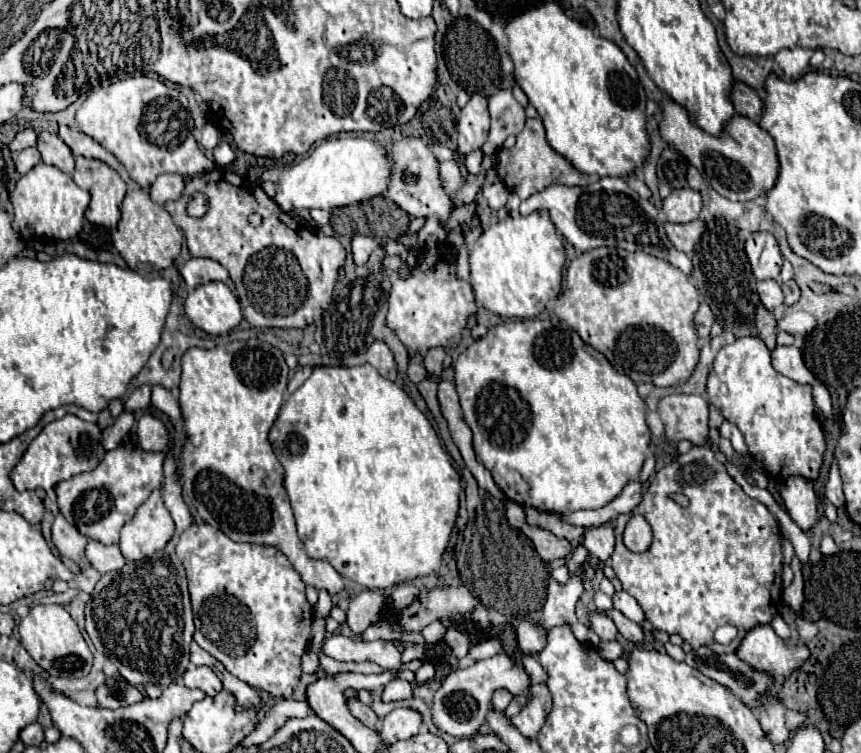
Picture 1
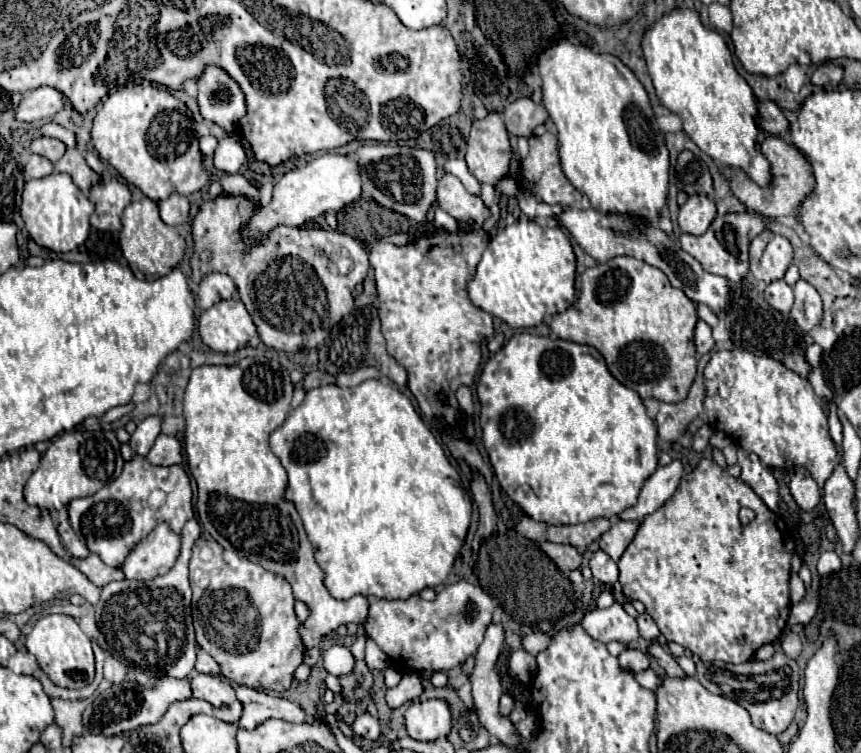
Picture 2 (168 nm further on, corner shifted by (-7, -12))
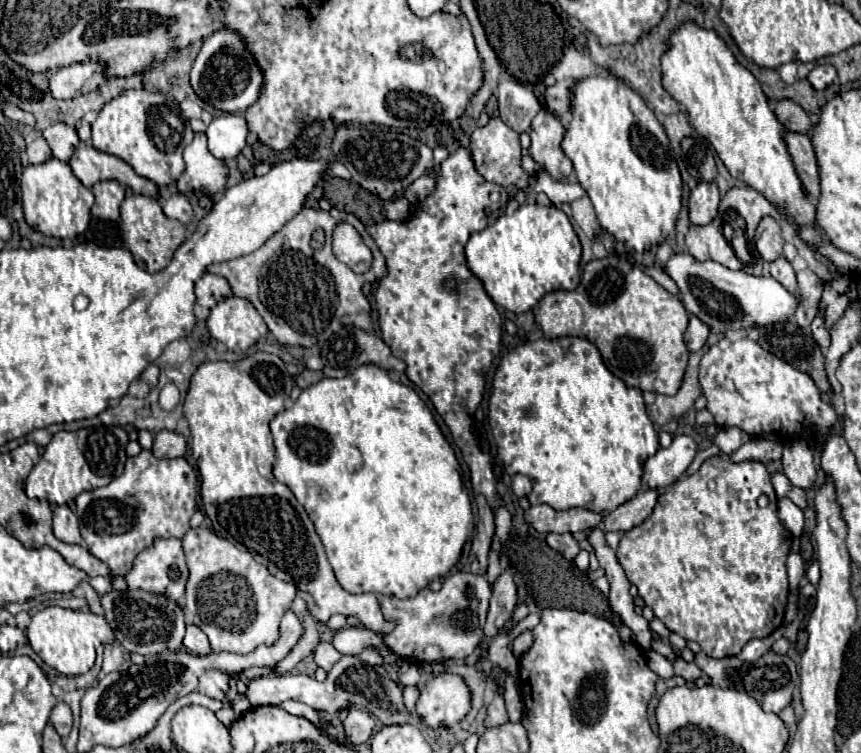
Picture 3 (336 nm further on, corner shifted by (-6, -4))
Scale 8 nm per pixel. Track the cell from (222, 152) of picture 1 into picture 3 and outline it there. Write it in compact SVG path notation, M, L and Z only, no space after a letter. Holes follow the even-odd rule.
M221 114L211 120L207 126L207 138L209 138L209 152L221 160L235 158L247 140L247 122L241 114Z

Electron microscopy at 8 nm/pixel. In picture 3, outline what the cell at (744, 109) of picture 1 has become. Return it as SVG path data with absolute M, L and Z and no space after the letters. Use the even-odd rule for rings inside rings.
M781 100L775 104L775 116L777 120L791 132L803 132L809 134L813 130L813 122L809 114L791 100Z

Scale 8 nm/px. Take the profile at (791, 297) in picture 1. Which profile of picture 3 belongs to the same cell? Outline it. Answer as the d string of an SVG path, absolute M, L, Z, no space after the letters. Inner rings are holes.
M811 270L797 272L797 282L799 282L797 292L801 292L801 308L797 308L795 318L801 328L809 328L809 324L817 316L817 300L821 300L825 282L817 278Z

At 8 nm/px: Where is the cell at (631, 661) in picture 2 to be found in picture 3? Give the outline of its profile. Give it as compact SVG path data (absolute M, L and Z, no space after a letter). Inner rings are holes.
M657 638L657 640L653 640L651 648L653 648L655 652L663 654L663 656L665 656L665 658L669 658L669 660L677 660L677 658L679 658L679 656L677 656L677 652L673 650L673 646L671 646L667 640L661 640L661 638Z

